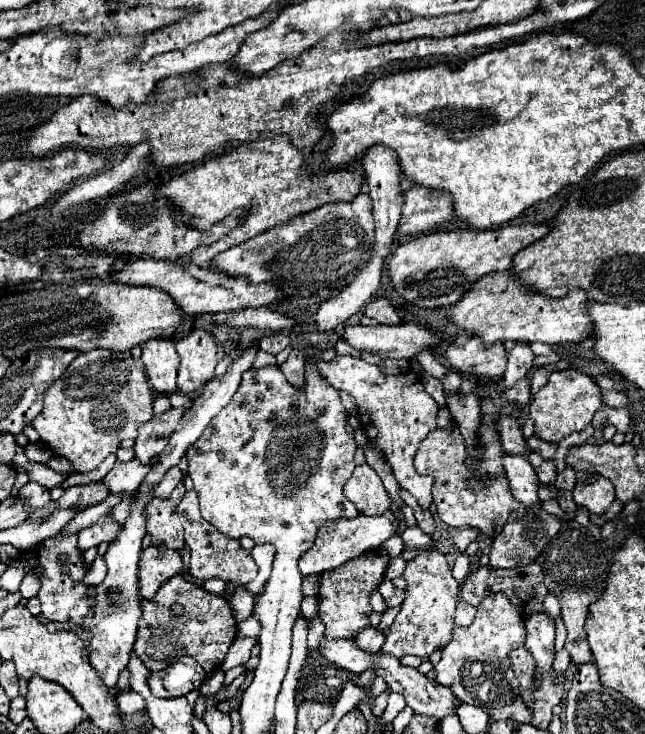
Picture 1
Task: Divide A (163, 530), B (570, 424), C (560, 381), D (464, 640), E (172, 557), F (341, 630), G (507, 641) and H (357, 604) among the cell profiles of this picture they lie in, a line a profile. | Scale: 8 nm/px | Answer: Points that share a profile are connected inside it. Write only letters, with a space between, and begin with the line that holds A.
A
B C
D G
E
F H

